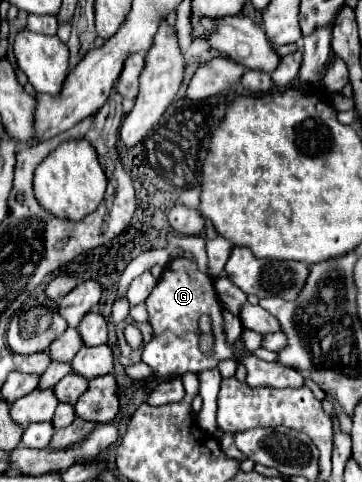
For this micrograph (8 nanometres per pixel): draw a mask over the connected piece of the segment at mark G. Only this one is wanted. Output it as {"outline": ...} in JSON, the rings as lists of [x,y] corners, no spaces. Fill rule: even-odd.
{"outline":[[[175,258],[171,260],[157,286],[147,298],[147,310],[149,310],[149,324],[153,328],[153,338],[143,346],[143,362],[149,364],[159,378],[167,376],[181,376],[185,372],[203,372],[217,368],[217,362],[213,360],[235,360],[239,362],[241,356],[251,356],[239,338],[235,346],[229,346],[225,340],[223,330],[223,306],[219,302],[219,294],[213,286],[213,280],[197,270],[197,264],[187,258]],[[201,314],[209,314],[213,318],[213,332],[215,332],[215,348],[213,358],[207,358],[199,352],[199,330],[197,320]]]}

